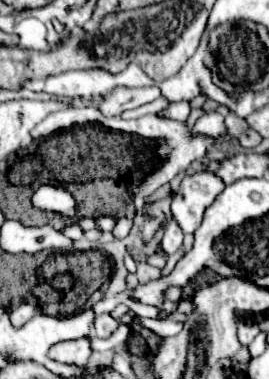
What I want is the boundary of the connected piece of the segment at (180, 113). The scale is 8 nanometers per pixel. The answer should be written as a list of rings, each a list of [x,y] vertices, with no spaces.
[[[178,101],[178,103],[172,103],[166,111],[162,111],[162,115],[178,119],[178,121],[186,121],[188,115],[190,115],[190,111],[192,111],[190,101]]]

